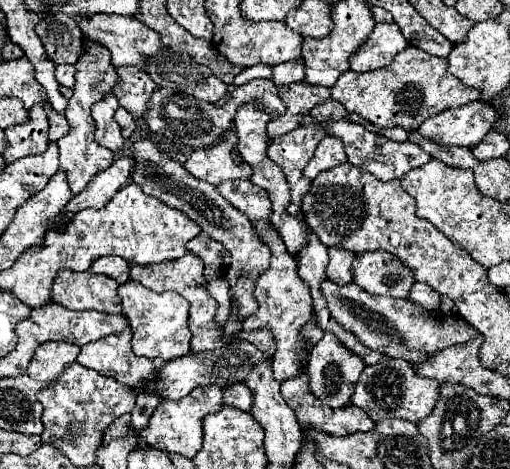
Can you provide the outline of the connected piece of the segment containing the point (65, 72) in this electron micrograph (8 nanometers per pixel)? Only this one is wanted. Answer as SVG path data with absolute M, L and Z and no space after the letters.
M58 65L56 67L56 79L64 87L74 87L74 73L76 73L74 65Z

